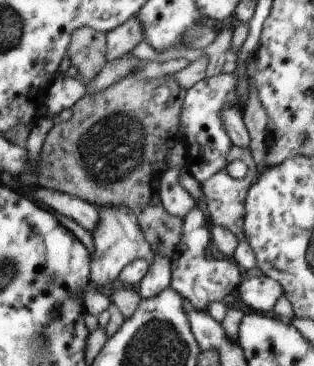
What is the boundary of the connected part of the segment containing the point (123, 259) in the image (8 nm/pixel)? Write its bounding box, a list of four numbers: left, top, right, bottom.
[88,208,154,288]

